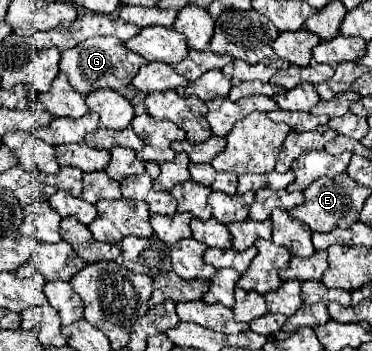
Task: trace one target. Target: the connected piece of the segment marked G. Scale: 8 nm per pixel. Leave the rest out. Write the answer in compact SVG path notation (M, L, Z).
M93 37L87 39L85 43L79 43L73 49L67 49L61 53L61 63L59 69L67 75L71 87L79 91L81 95L89 95L95 89L113 89L113 91L123 91L131 79L137 75L139 67L145 65L147 59L129 51L123 41L115 37Z

